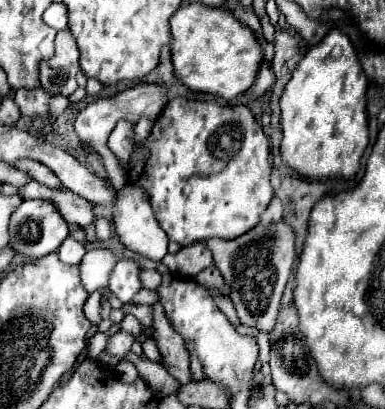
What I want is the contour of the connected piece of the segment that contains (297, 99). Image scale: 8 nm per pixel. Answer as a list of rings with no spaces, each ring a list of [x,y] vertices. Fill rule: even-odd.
[[[341,30],[329,32],[321,44],[309,48],[281,96],[281,158],[297,176],[307,180],[351,180],[357,174],[363,150],[369,142],[365,92],[365,72],[361,72],[355,50]]]

